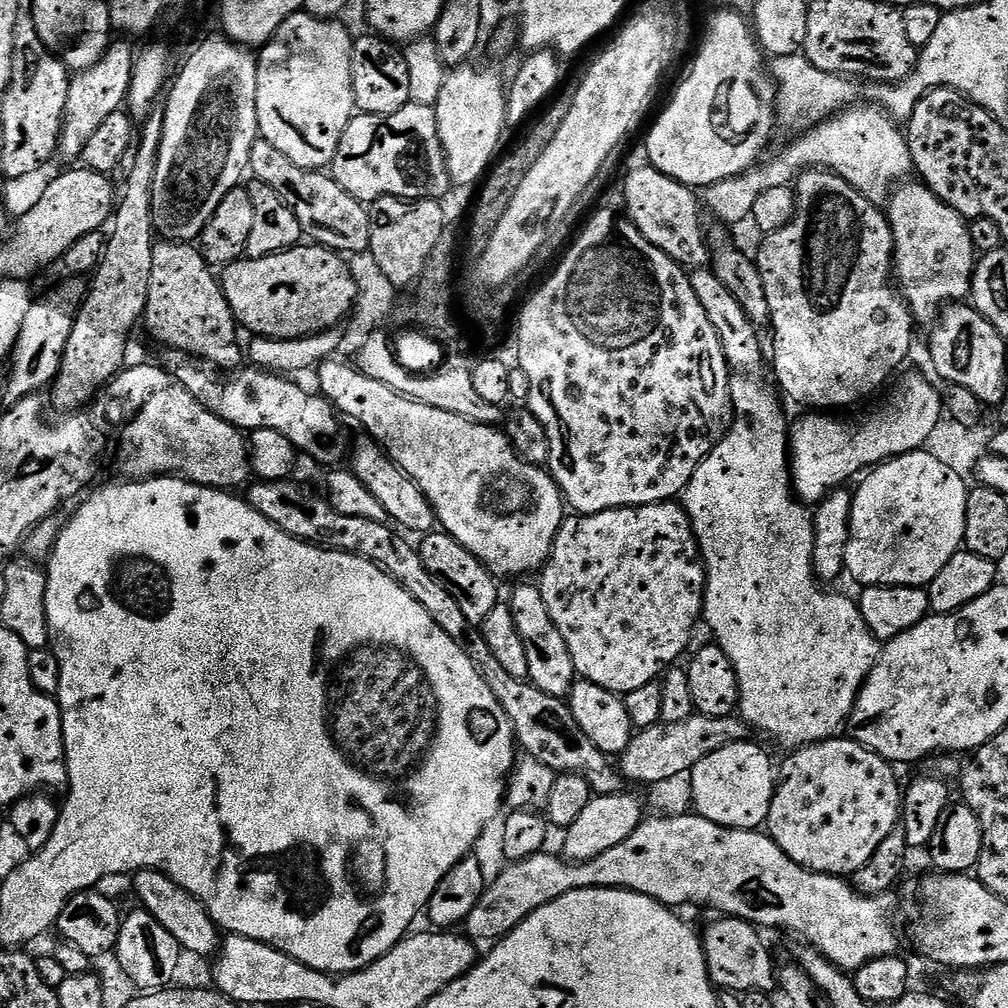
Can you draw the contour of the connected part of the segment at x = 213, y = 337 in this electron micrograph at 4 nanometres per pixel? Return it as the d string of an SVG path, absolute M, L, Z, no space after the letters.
M161 239L154 246L154 270L150 270L150 294L146 298L146 310L144 311L143 327L148 327L148 332L160 344L165 344L168 348L173 348L173 353L183 354L188 358L199 358L203 363L209 366L215 366L217 369L236 370L241 367L240 356L242 360L242 344L236 341L236 332L238 333L238 325L235 316L233 316L230 306L224 297L224 289L221 281L218 279L217 273L204 261L204 256L200 252L199 247L193 246L188 242L173 242L171 240Z

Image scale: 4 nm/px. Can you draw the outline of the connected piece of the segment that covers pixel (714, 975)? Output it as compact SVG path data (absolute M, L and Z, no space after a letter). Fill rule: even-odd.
M724 916L716 918L705 932L702 932L702 943L704 945L704 957L708 967L708 977L712 979L717 989L726 992L745 994L747 992L771 993L778 984L778 968L772 965L772 952L764 945L761 929L748 920L740 920L737 916Z

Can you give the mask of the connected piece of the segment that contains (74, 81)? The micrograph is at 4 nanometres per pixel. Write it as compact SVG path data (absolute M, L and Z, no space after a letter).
M116 39L109 43L108 49L94 66L87 68L84 72L75 73L74 78L70 79L70 94L66 98L64 111L64 126L60 131L59 159L72 160L68 162L79 161L80 155L86 150L86 144L97 133L98 126L102 126L102 122L106 122L110 114L121 111L125 107L134 74L136 52L128 45L131 43L127 39Z

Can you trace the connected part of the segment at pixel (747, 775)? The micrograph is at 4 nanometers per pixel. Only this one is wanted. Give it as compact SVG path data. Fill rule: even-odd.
M745 742L742 744L731 744L722 750L714 750L714 754L710 754L710 758L702 758L702 762L698 762L698 766L694 766L690 773L693 788L693 805L695 811L701 816L705 816L710 822L714 822L718 826L726 826L727 828L751 828L753 830L759 829L761 825L768 819L768 811L770 810L770 802L772 801L772 794L776 790L776 781L778 779L777 773L774 771L774 764L772 768L772 760L753 742Z

